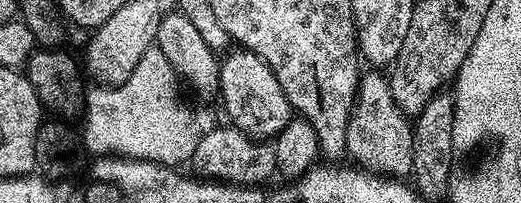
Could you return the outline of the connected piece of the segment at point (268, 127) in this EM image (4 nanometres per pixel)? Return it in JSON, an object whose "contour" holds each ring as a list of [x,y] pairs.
{"contour":[[[237,47],[220,60],[219,103],[224,103],[224,112],[229,116],[231,127],[242,130],[256,140],[271,141],[294,119],[294,110],[274,78],[274,70],[247,48]]]}

